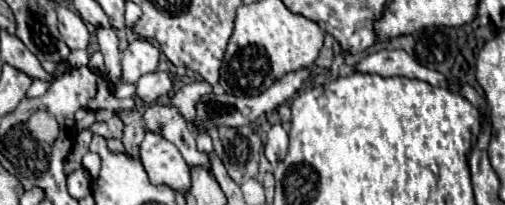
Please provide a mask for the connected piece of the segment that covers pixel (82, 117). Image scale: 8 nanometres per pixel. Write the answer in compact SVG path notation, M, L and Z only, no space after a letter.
M80 108L80 110L76 112L76 126L78 126L78 130L88 128L88 124L92 124L92 122L94 122L94 112L92 112L92 110Z

